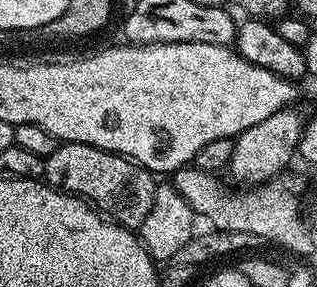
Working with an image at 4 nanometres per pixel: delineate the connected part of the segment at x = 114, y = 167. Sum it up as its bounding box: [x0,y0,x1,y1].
[43,142,158,228]

